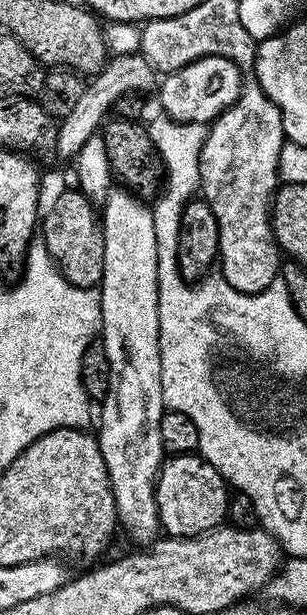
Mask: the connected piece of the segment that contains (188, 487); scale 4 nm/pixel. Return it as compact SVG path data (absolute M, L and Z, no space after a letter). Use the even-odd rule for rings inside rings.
M198 454L164 459L155 479L155 501L160 529L168 537L205 535L227 520L229 485L208 460Z

